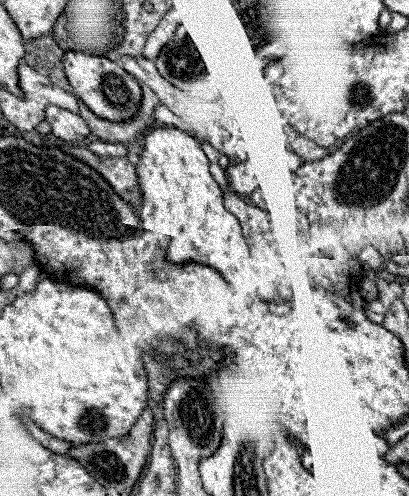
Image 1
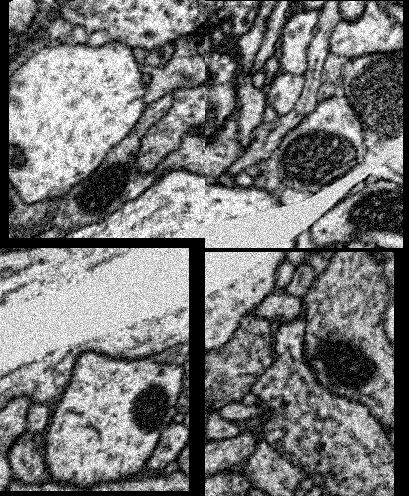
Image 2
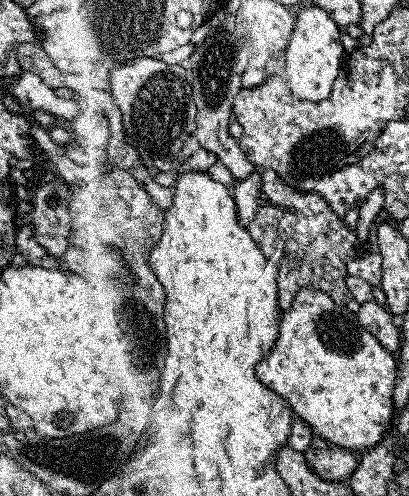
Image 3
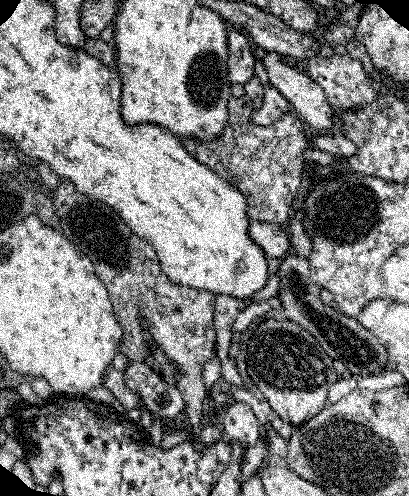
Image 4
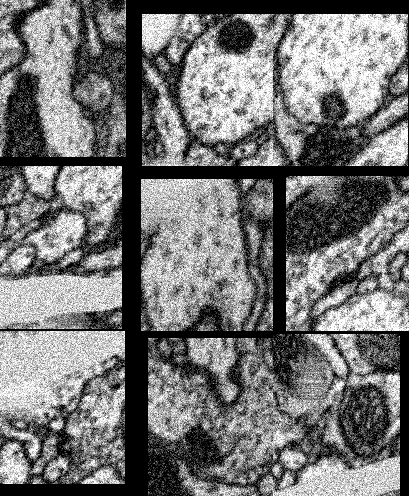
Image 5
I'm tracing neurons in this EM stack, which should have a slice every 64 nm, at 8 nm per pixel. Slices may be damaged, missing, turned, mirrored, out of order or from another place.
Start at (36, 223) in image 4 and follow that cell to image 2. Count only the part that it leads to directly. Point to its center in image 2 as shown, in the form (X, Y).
(70, 109)

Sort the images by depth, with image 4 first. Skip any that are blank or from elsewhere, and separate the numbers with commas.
4, 3, 2, 5, 1

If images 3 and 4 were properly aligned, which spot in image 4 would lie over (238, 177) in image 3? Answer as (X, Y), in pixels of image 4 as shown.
(288, 262)

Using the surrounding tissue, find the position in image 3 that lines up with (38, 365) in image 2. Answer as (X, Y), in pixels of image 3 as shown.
(249, 417)

